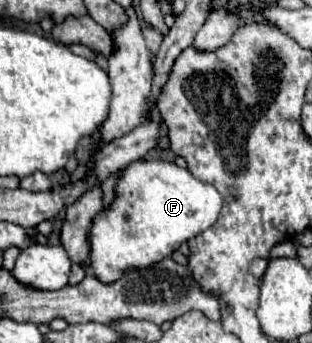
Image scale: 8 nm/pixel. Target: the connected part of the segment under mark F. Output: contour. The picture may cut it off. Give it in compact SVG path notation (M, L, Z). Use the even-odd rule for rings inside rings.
M133 161L133 163L125 169L123 179L121 179L119 185L117 185L117 199L115 199L115 203L111 205L109 211L101 211L101 213L95 217L95 221L93 221L93 227L91 227L91 267L93 267L95 275L97 275L101 281L111 283L111 281L117 281L127 269L149 267L149 265L153 265L153 263L157 263L157 261L169 257L175 249L179 249L181 243L185 243L185 241L189 241L191 237L199 235L201 231L205 231L207 227L211 227L211 225L217 221L219 211L221 211L221 203L223 203L223 199L221 199L219 191L217 191L213 185L207 185L207 183L197 181L187 169L177 167L173 161Z

